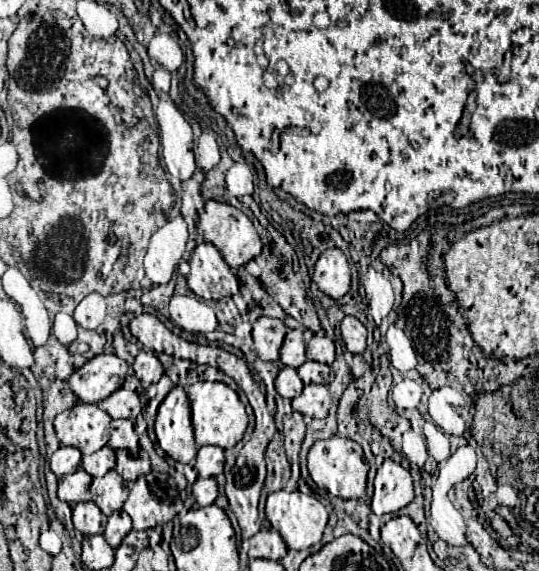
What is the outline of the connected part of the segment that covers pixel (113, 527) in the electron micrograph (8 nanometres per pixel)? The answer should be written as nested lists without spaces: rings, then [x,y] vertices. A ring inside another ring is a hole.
[[[117,510],[117,512],[113,512],[109,516],[109,522],[107,522],[107,528],[105,528],[103,536],[107,538],[111,548],[117,548],[129,532],[131,532],[131,518],[129,518],[129,514],[123,512],[123,510]]]

